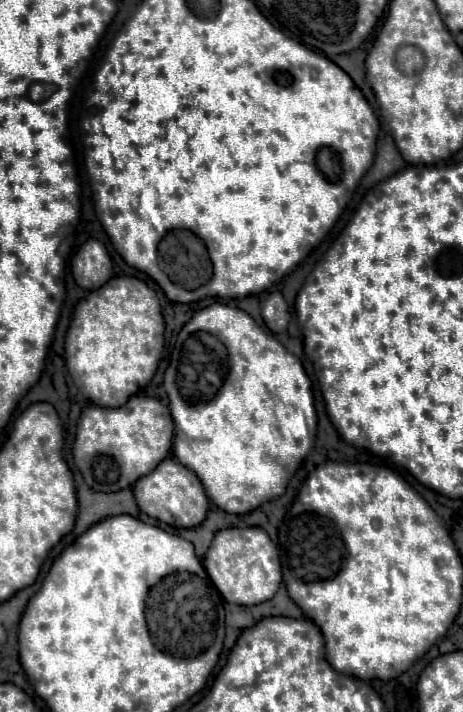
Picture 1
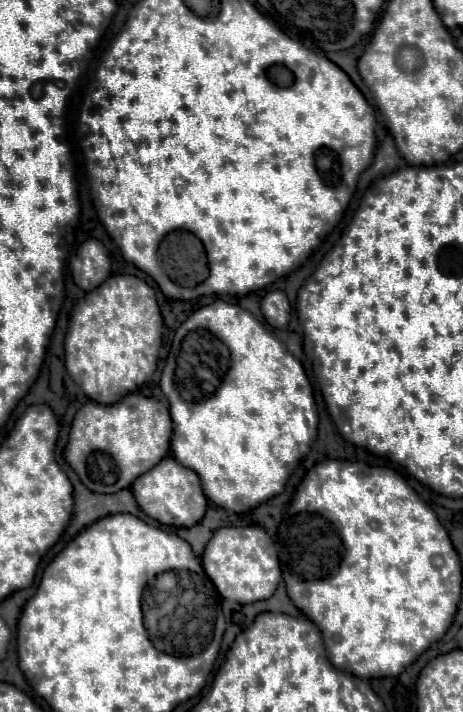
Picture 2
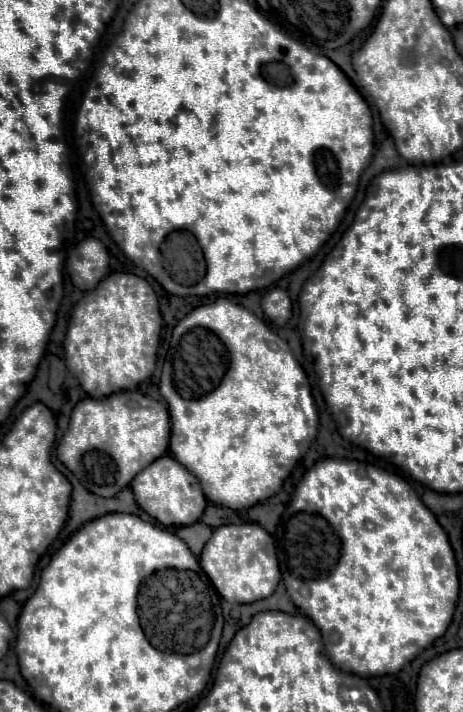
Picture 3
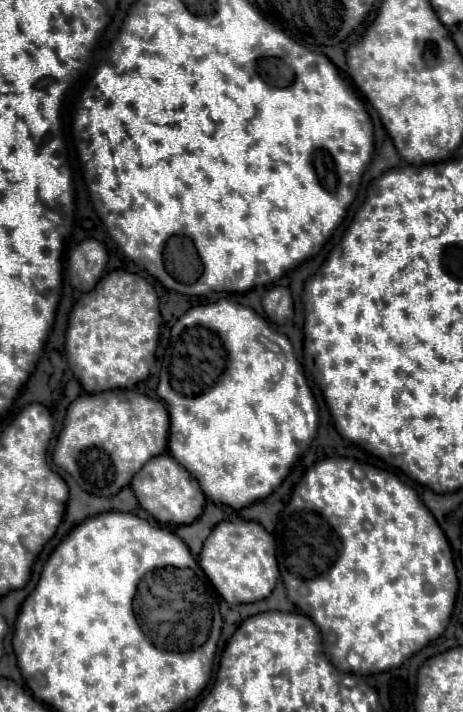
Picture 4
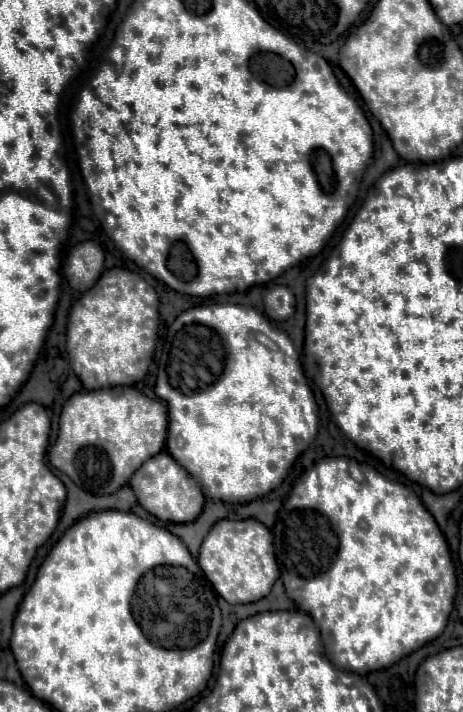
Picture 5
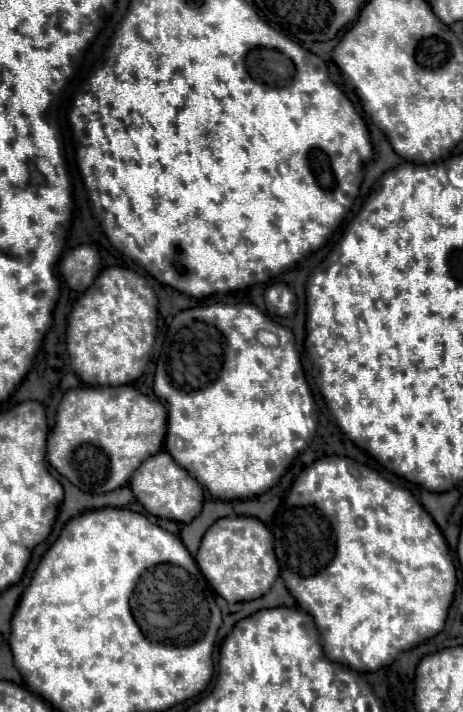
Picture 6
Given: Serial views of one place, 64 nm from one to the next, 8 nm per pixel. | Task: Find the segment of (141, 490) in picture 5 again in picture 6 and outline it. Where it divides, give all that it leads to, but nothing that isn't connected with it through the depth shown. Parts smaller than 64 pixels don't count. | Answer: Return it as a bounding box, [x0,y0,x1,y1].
[130,452,204,522]

